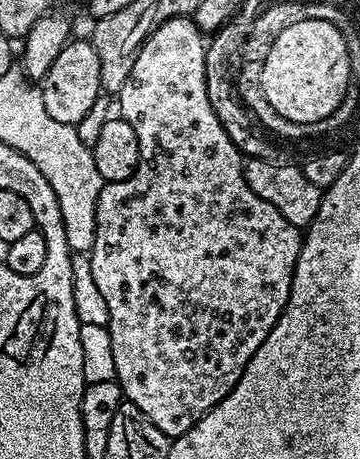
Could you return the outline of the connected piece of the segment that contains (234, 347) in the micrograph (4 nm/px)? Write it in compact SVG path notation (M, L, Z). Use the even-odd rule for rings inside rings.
M192 17L166 20L142 45L138 61L134 61L134 69L130 69L130 77L126 77L126 85L122 85L118 92L119 114L132 126L138 137L140 163L136 166L136 172L126 177L126 181L104 183L101 186L100 196L96 198L96 232L90 236L92 252L86 259L86 265L94 277L94 285L98 285L98 290L106 301L115 380L120 385L123 398L127 402L129 399L143 418L151 421L162 434L169 437L184 435L208 411L217 407L236 386L244 366L248 364L250 357L254 357L262 341L266 341L270 329L274 329L278 317L288 304L292 292L292 274L296 272L302 242L301 228L290 225L290 221L286 221L286 217L282 217L282 213L274 209L270 201L262 201L262 197L258 197L244 180L245 160L230 141L226 129L220 124L210 105L204 64L205 50L205 36Z

